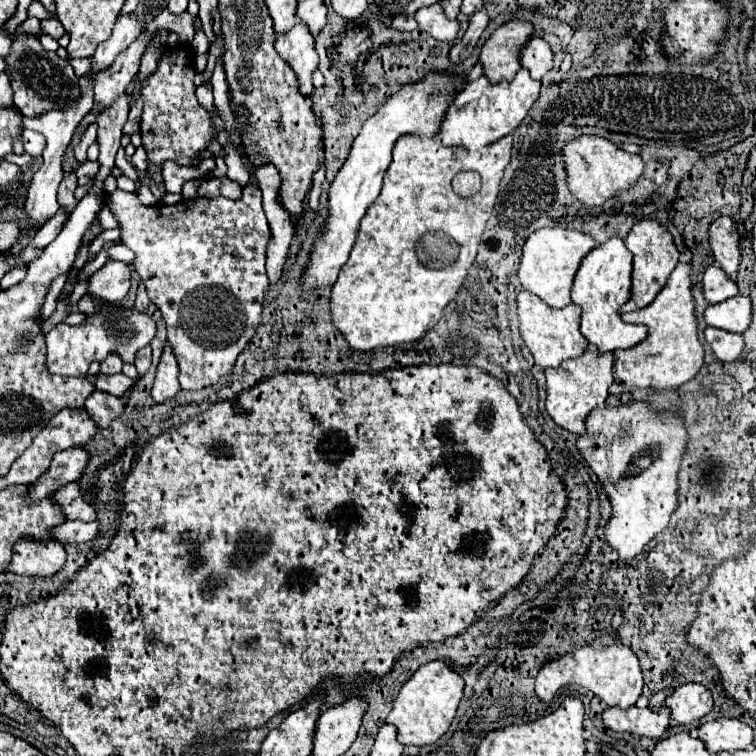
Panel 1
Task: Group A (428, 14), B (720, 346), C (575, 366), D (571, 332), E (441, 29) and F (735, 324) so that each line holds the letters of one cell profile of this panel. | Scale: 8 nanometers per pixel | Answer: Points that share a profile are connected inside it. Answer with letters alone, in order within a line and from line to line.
A E
B
C
D
F

